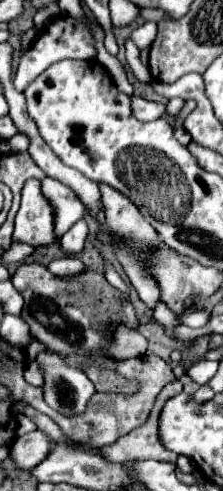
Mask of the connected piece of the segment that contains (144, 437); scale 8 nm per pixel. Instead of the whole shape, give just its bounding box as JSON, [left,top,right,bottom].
[104,381,182,463]

